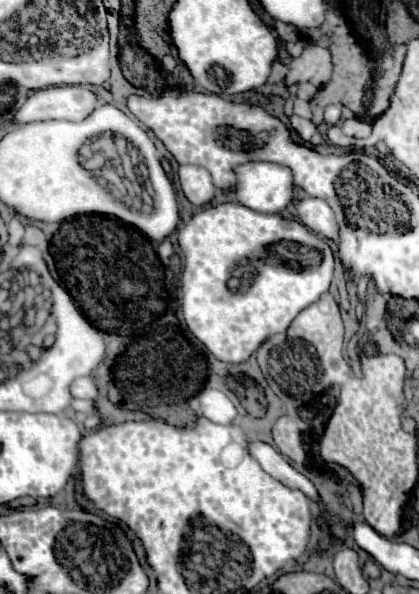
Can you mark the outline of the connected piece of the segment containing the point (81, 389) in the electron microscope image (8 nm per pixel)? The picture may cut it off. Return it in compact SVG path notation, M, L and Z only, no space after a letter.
M81 377L81 379L77 379L71 385L71 391L73 391L75 397L81 397L81 399L95 399L99 395L95 377Z

